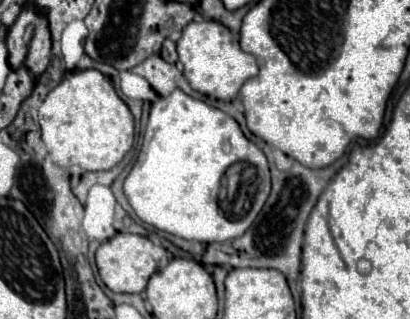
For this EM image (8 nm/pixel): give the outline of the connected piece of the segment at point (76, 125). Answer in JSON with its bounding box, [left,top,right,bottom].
[38,69,134,171]

